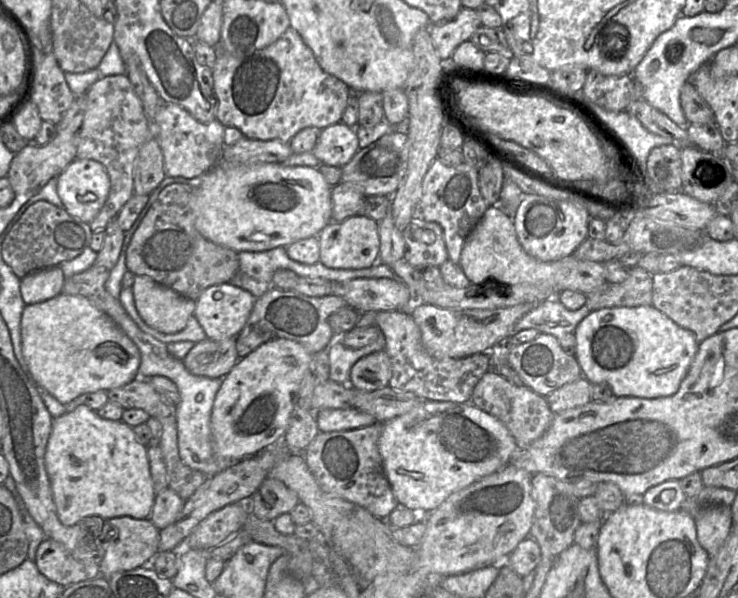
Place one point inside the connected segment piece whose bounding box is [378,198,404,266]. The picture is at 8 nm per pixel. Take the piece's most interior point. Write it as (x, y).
(391, 249)

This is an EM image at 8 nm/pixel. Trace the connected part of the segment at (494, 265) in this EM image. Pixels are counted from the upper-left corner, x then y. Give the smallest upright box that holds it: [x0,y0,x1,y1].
[459,206,607,295]

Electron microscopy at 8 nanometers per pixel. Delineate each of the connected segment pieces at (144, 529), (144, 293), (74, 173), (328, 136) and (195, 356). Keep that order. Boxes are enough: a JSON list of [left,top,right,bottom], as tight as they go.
[[99,516,160,577],[131,276,195,333],[57,159,110,223],[311,122,359,167],[182,338,239,378]]

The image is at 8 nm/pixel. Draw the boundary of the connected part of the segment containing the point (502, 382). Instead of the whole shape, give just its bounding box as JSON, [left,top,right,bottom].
[470,370,555,449]

